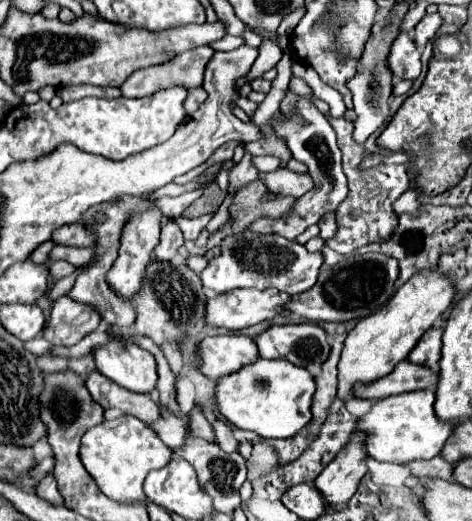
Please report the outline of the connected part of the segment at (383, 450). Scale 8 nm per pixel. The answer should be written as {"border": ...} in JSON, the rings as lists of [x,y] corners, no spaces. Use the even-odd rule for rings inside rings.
{"border":[[[415,390],[407,394],[387,396],[373,404],[373,408],[357,420],[355,432],[363,432],[365,438],[365,450],[367,454],[377,462],[391,462],[391,464],[407,464],[415,460],[429,460],[435,458],[445,440],[449,438],[449,432],[453,430],[451,422],[437,420],[433,410],[435,394],[425,390]]]}

